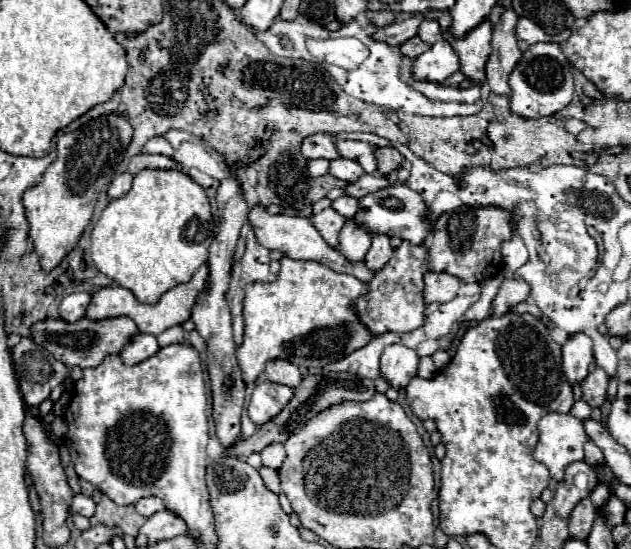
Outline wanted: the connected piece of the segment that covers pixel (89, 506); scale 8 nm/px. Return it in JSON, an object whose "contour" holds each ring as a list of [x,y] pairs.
{"contour":[[[76,494],[74,500],[72,500],[72,512],[90,518],[90,516],[94,516],[94,512],[96,512],[96,502],[94,502],[92,498],[84,496],[84,494]]]}

